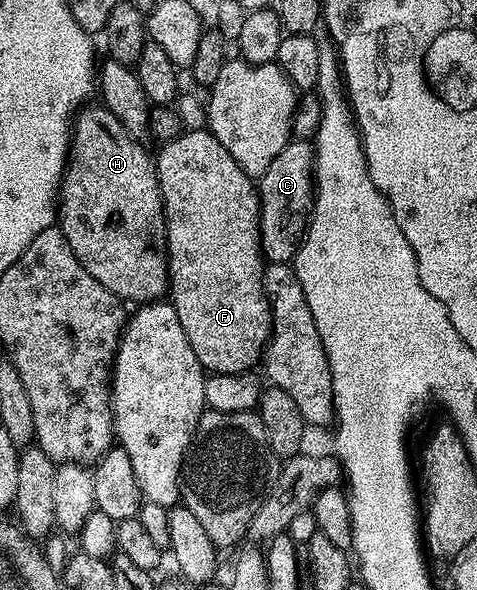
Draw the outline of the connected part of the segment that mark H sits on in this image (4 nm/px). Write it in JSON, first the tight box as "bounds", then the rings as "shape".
{"bounds":[56,104,170,303],"shape":[[[101,104],[89,105],[79,108],[72,121],[72,144],[66,171],[62,174],[60,204],[56,209],[57,224],[62,230],[64,239],[68,239],[68,247],[72,247],[76,259],[88,271],[88,275],[92,275],[92,279],[96,279],[108,291],[112,291],[115,297],[123,302],[134,301],[133,303],[149,303],[165,298],[170,288],[170,270],[166,256],[166,215],[162,212],[162,192],[158,186],[158,166],[155,158],[151,154],[149,157],[138,146],[141,144],[130,136],[130,132],[122,126],[120,119],[116,119],[116,115],[112,115]]]}

